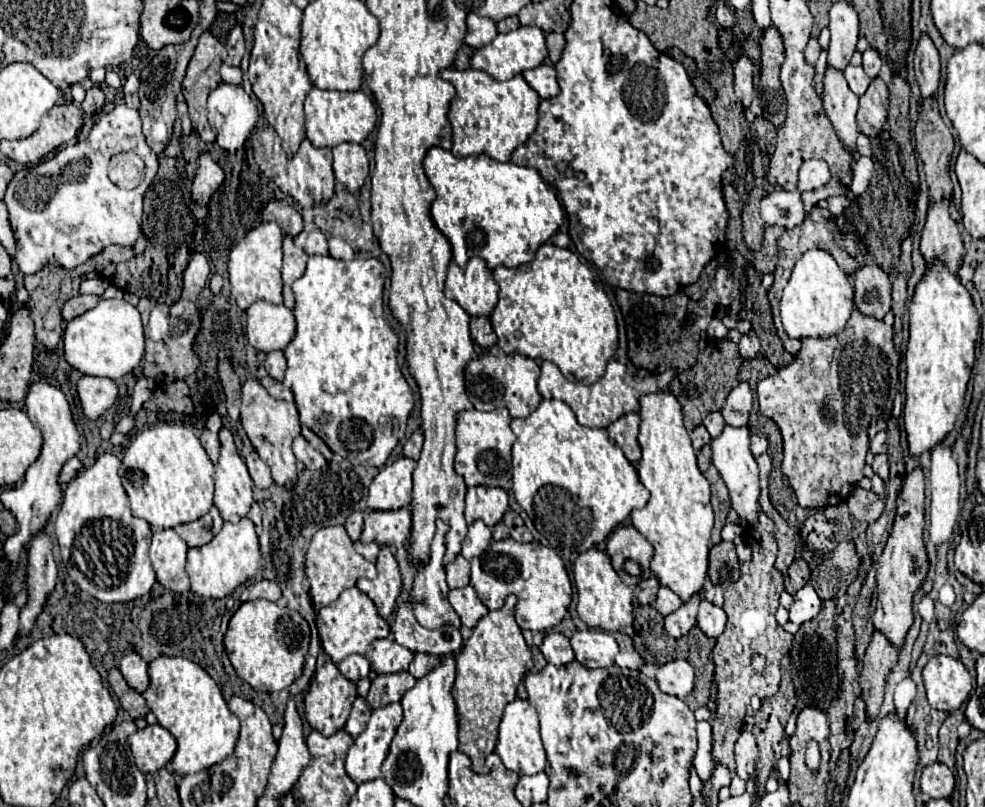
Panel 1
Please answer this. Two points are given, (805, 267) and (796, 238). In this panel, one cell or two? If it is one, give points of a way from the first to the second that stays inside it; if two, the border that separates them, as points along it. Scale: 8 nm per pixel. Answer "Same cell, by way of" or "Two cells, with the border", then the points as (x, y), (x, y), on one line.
Two cells, with the border (780, 316), (779, 305), (784, 288), (790, 281), (795, 263), (808, 250), (825, 250), (834, 257), (838, 266), (848, 275)

